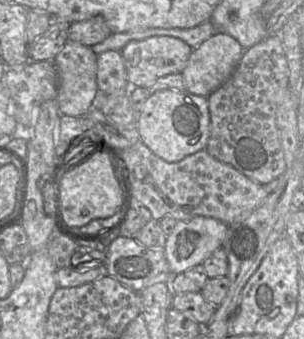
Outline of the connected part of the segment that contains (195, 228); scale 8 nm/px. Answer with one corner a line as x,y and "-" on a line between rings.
195,216
190,220
177,221
173,231
167,236
164,246
165,256
172,275
178,275
202,264
217,248
222,247
227,231
227,224
207,216

